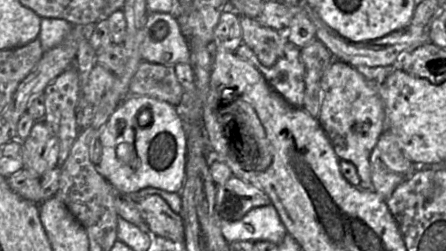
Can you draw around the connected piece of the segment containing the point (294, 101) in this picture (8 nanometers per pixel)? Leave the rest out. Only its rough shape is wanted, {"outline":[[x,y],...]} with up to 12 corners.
{"outline":[[244,42],[235,53],[288,104],[302,108],[305,66],[292,42],[264,66]]}

